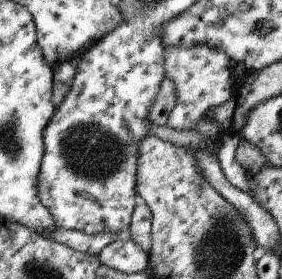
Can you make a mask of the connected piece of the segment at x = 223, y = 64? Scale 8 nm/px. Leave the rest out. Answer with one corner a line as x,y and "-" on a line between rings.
194,45
192,49
172,47
165,49
166,78
178,87
178,105
170,111
168,127
174,129
196,129
204,137
220,138
223,129
208,117
208,111
226,103
233,95
231,74
233,63
225,51
208,45

